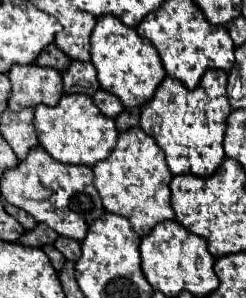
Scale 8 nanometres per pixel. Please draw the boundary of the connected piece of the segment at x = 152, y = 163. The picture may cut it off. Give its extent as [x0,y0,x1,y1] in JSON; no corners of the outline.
[93,127,175,237]

